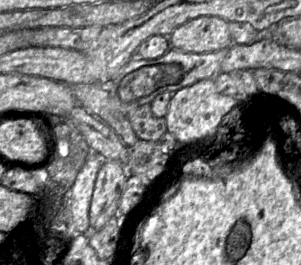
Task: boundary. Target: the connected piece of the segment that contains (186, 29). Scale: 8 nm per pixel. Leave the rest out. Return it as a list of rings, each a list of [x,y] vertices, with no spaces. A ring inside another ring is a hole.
[[[202,16],[177,27],[167,37],[170,47],[185,53],[204,54],[232,44],[229,22],[215,16]]]

